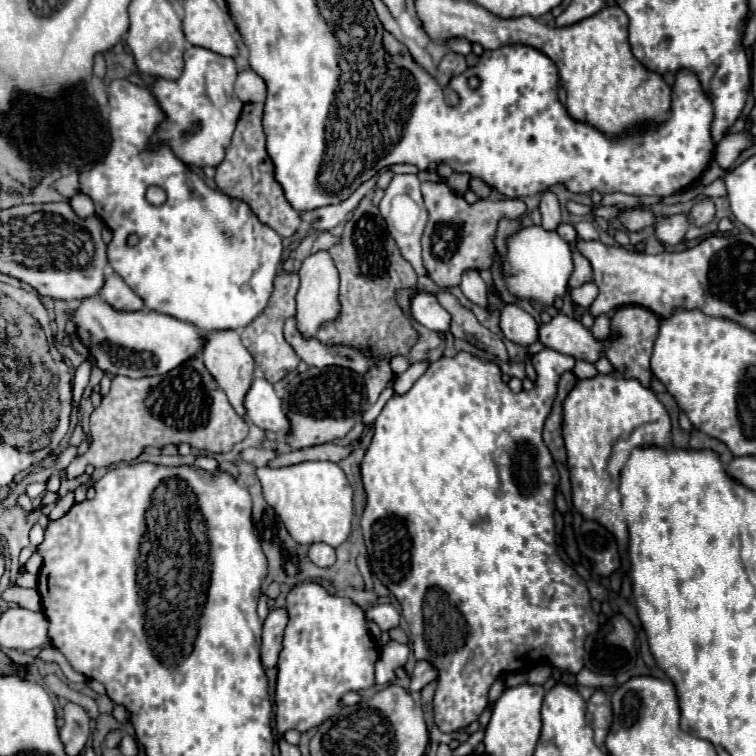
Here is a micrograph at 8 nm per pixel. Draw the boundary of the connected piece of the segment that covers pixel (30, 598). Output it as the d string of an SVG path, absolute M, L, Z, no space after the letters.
M11 587L2 594L2 598L8 602L17 603L19 606L31 611L40 611L41 597L37 589L21 589L21 587Z

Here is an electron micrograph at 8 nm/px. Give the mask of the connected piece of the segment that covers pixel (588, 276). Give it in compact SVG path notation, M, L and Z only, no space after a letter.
M575 243L569 244L573 253L574 269L569 278L569 288L577 288L587 282L593 281L592 267L585 257L581 256L579 251L575 249Z

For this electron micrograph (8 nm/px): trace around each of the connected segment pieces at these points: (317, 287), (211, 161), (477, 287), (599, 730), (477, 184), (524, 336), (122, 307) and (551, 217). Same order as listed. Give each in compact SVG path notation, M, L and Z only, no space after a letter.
M319 251L303 259L299 277L301 277L301 287L297 293L297 327L303 337L314 337L323 323L327 323L329 319L335 319L339 313L339 299L337 299L339 275L329 253Z
M189 47L185 51L185 67L179 79L157 79L151 87L151 93L155 95L159 107L165 111L165 121L157 127L155 135L151 137L151 147L157 149L159 141L165 141L171 153L175 153L177 159L181 159L185 165L193 167L217 167L223 161L225 149L231 143L231 135L235 129L235 123L239 119L243 103L233 97L233 83L237 79L237 67L231 57L217 55L205 47Z
M475 269L465 271L463 277L461 277L461 285L459 287L461 287L463 295L469 301L473 301L477 305L487 305L487 285L479 277L479 271L475 271Z
M595 691L587 701L587 723L595 731L597 747L603 747L605 735L611 727L611 701L603 691Z
M471 179L469 189L471 189L479 199L487 199L487 197L489 197L489 193L491 193L491 187L487 187L481 179Z
M505 305L503 307L499 327L501 327L503 335L517 345L529 347L531 343L537 341L539 325L535 323L535 319L527 311L523 311L517 305Z
M111 273L99 291L101 299L117 311L143 311L143 301L133 293L133 289L115 273Z
M551 191L543 193L541 203L539 203L539 211L541 211L541 217L543 217L541 225L545 229L557 229L557 225L563 221L561 219L561 205L557 201L557 195L551 193Z

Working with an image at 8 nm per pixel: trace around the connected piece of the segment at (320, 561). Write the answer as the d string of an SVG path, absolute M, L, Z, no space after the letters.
M313 543L309 547L309 559L317 567L331 567L335 563L335 549L325 543Z

